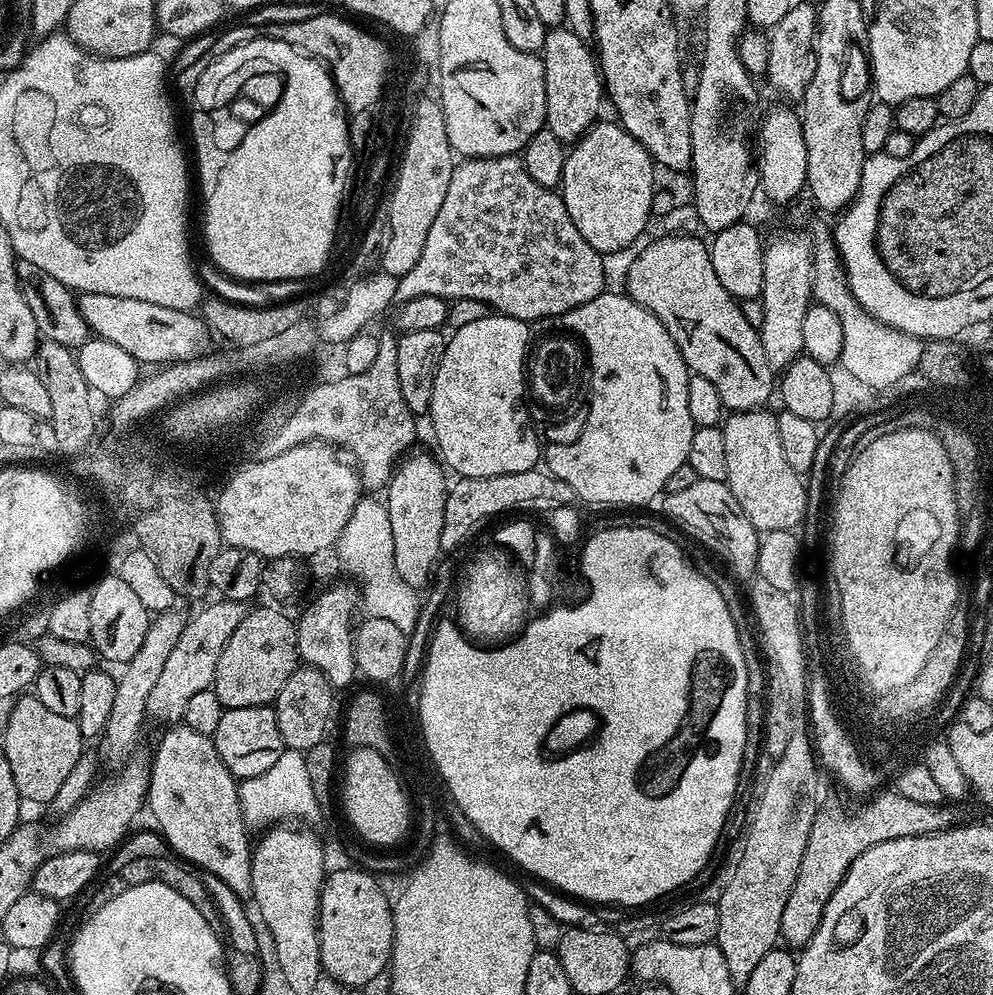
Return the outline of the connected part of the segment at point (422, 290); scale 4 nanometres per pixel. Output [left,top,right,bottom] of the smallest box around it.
[396,155,605,322]

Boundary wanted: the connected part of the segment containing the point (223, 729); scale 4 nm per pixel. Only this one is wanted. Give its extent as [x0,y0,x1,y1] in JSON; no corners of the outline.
[212,704,285,782]

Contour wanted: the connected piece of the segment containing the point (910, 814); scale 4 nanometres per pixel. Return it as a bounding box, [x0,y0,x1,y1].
[780,790,954,950]

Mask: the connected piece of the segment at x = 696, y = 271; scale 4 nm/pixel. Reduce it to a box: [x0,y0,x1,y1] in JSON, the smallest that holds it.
[626,234,774,413]

